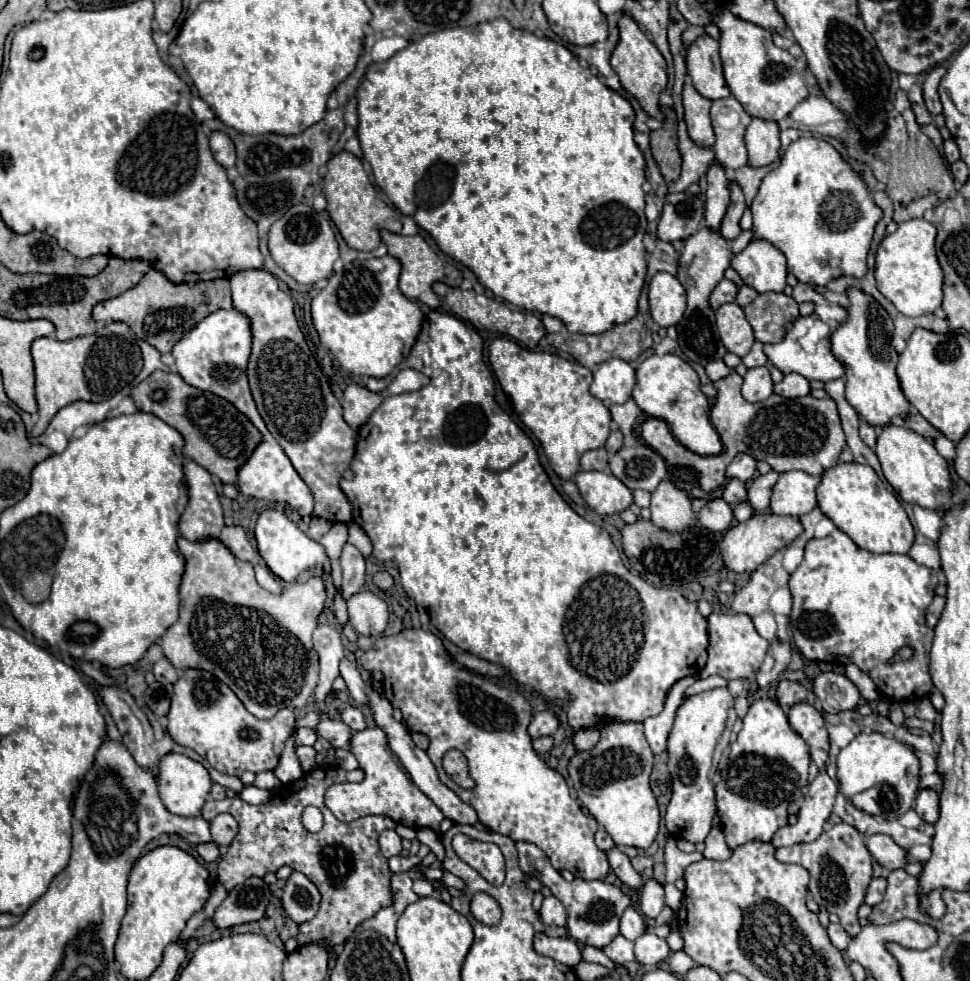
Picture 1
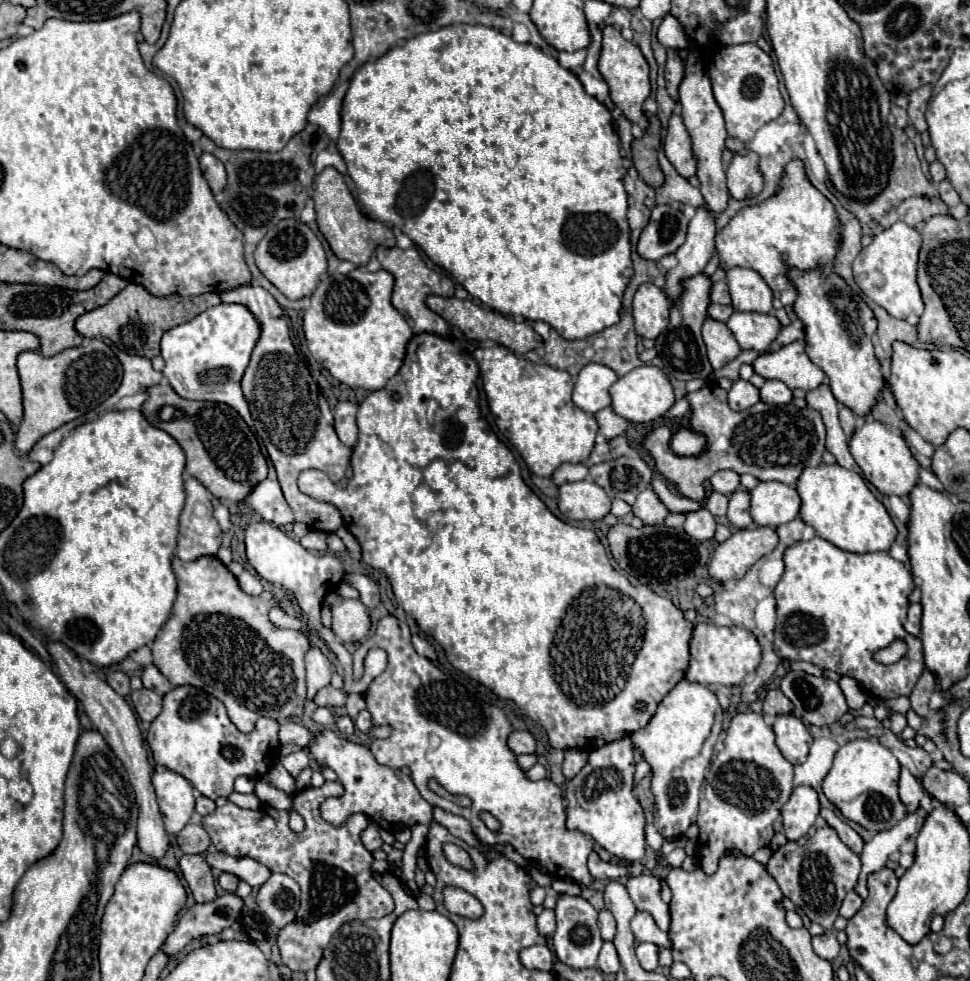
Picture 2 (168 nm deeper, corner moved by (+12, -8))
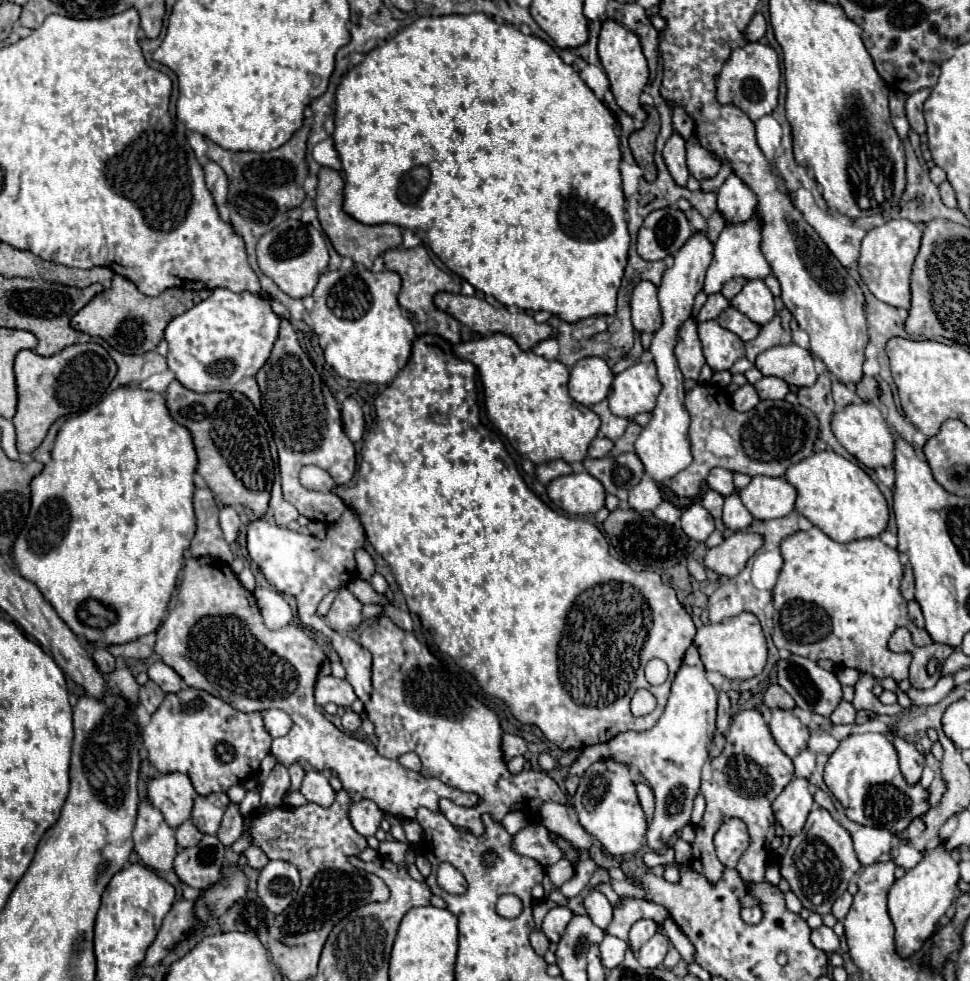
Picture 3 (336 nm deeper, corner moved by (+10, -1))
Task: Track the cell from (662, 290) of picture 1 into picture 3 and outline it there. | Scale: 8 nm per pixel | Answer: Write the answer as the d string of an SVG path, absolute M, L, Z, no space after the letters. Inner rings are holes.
M639 282L635 294L631 294L631 320L637 332L657 332L661 328L661 310L657 300L657 286L651 282Z

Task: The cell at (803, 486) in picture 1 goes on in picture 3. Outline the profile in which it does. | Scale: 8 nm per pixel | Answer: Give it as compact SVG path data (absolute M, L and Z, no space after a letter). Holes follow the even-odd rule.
M753 476L751 484L745 486L739 496L753 518L771 520L793 512L797 490L785 478Z

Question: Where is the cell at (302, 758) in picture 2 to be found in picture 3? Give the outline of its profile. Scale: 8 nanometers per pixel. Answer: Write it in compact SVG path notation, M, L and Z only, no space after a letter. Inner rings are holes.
M293 764L293 766L289 766L289 774L291 774L291 786L289 786L289 792L299 792L301 780L303 780L303 776L305 776L303 768L301 768L299 764Z

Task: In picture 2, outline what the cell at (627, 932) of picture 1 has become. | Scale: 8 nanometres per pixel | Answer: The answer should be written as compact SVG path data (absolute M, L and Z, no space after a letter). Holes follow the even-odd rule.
M603 909L599 913L599 929L601 929L601 937L605 941L611 941L615 937L615 933L617 933L617 923L615 923L613 915L607 909Z

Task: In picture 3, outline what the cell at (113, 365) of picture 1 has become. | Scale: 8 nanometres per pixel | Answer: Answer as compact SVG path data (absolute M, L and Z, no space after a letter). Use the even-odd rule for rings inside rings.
M73 344L49 358L33 350L21 350L15 356L17 414L13 416L17 432L17 450L31 454L45 438L49 426L69 414L79 414L97 404L117 372L115 362L99 344Z

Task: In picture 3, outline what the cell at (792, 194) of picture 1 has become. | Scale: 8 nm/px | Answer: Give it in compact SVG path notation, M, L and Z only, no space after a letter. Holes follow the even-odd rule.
M757 218L749 220L749 224L729 224L725 226L725 230L719 234L717 242L713 244L713 260L711 266L707 270L707 278L705 278L705 286L703 292L709 294L717 294L721 292L723 284L729 282L731 278L765 278L771 268L767 264L767 260L761 254L761 222Z

